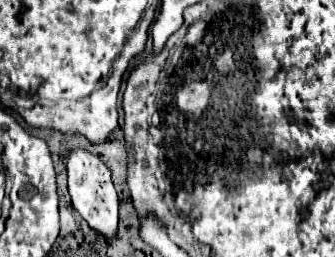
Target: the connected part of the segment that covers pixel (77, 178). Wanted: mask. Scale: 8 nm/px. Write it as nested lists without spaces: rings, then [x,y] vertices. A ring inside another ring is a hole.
[[[85,149],[71,151],[69,163],[69,195],[75,211],[87,221],[87,225],[103,237],[115,237],[119,225],[119,197],[111,181],[111,171],[101,163],[101,159]]]

